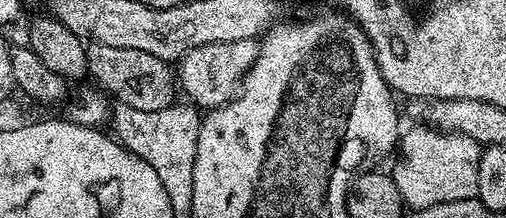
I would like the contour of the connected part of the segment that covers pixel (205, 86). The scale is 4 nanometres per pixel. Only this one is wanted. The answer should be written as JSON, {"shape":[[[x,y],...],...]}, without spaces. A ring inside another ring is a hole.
{"shape":[[[257,39],[211,42],[188,50],[178,59],[178,86],[188,93],[187,101],[200,108],[215,108],[232,101],[242,79],[254,64],[260,47]]]}

